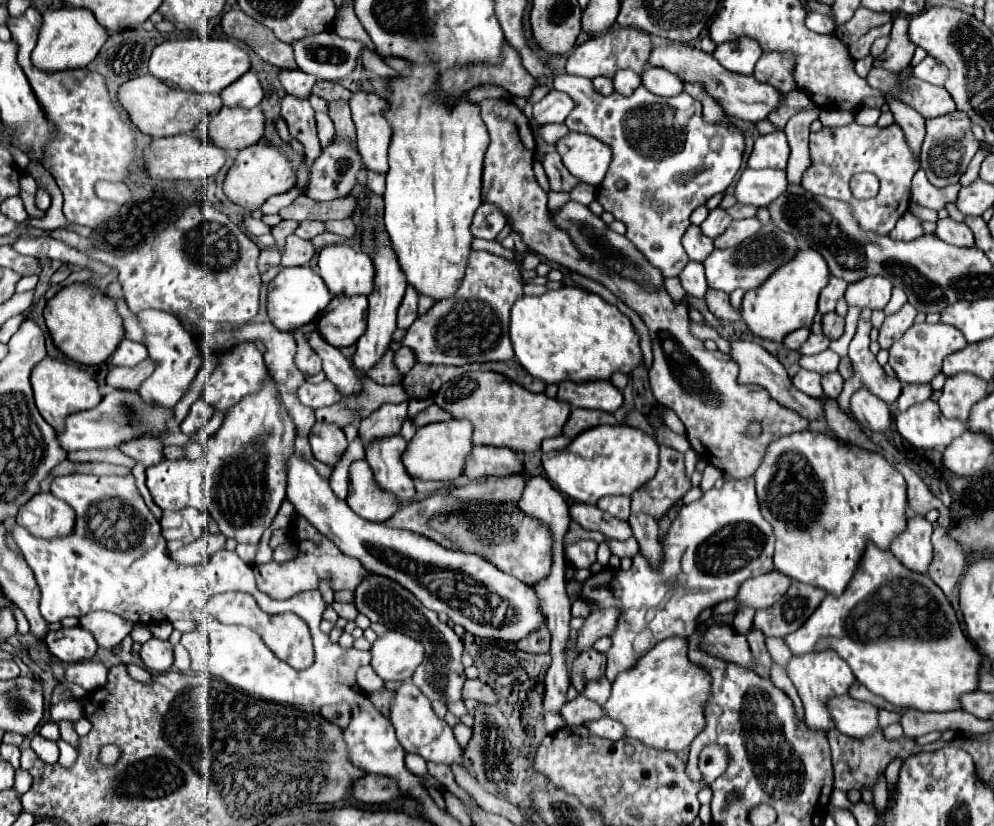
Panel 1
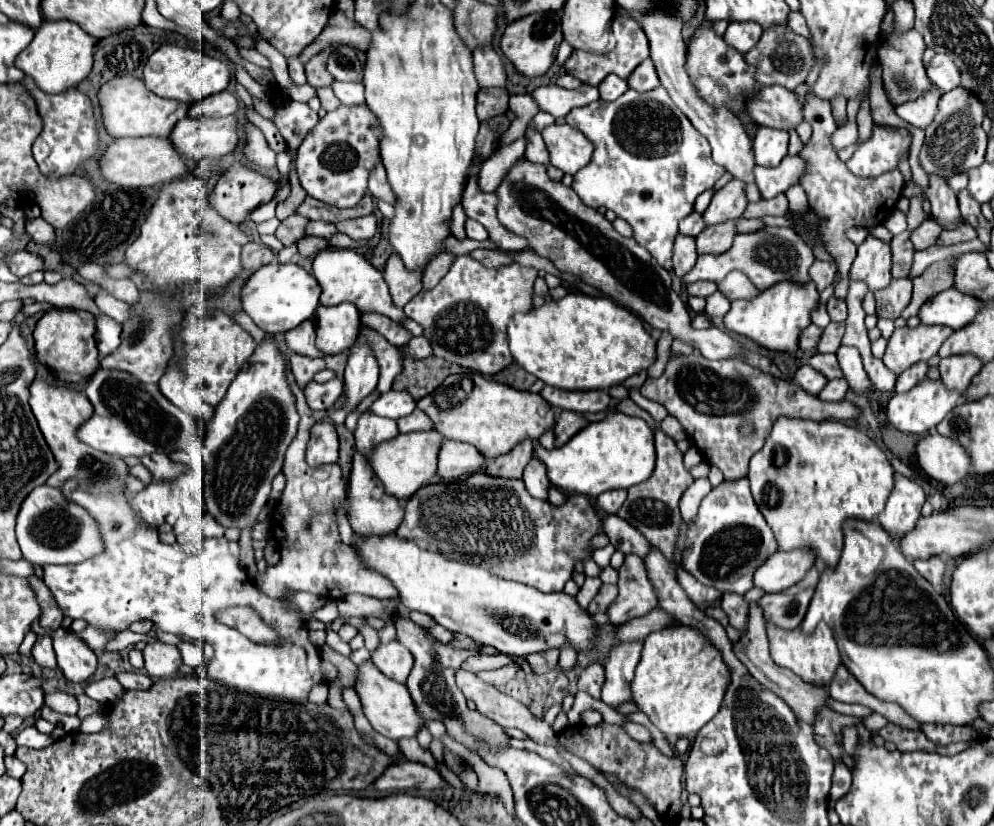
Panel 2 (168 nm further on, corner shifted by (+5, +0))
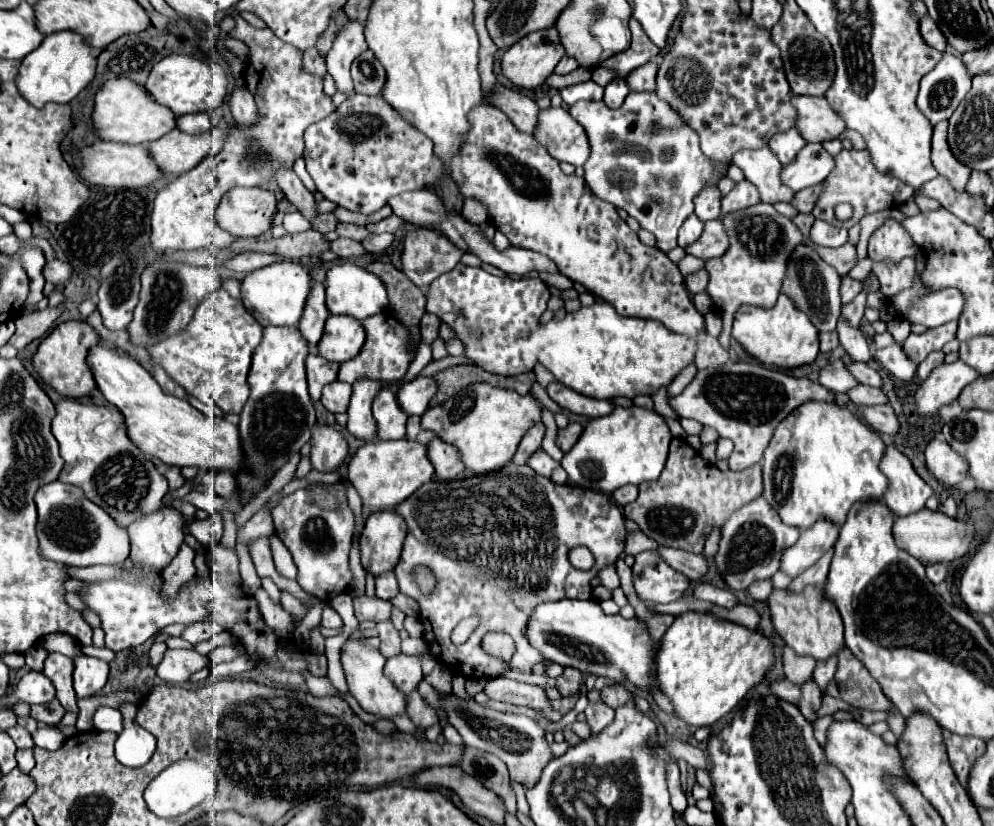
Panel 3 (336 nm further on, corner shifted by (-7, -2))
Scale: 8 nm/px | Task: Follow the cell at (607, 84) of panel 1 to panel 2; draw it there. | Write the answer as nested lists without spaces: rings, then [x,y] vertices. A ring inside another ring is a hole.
[[[548,84],[548,86],[536,88],[534,98],[536,98],[540,110],[546,110],[554,118],[560,118],[560,116],[566,116],[572,108],[586,106],[586,104],[598,100],[600,94],[598,94],[598,88],[588,86],[588,84],[582,84],[576,90],[568,90],[568,88],[556,86],[556,84]]]

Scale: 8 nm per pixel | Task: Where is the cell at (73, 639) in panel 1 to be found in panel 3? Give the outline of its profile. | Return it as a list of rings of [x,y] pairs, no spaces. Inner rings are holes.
[[[78,654],[74,658],[74,690],[78,698],[100,692],[108,678],[108,662]]]

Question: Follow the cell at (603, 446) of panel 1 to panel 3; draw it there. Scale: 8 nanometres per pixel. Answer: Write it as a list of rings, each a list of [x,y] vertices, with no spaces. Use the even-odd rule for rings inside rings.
[[[616,406],[612,414],[590,420],[584,426],[584,432],[576,446],[564,454],[562,468],[566,470],[568,482],[572,486],[612,494],[626,484],[638,486],[642,482],[656,480],[664,470],[670,440],[672,434],[664,418],[654,410],[638,406]]]

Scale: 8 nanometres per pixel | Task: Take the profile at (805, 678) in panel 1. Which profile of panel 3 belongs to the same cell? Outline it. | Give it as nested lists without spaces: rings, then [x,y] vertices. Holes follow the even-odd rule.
[[[808,586],[802,594],[788,594],[784,590],[774,590],[768,600],[772,624],[778,632],[778,636],[790,646],[798,656],[810,656],[816,662],[828,660],[832,656],[838,656],[844,648],[844,626],[840,612],[832,602],[828,602],[822,594],[822,590],[814,590]]]

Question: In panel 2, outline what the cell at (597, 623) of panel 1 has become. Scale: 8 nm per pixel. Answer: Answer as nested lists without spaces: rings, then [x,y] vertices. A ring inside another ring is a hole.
[[[626,556],[618,574],[620,594],[608,608],[612,624],[624,624],[632,618],[648,614],[658,606],[656,590],[648,580],[646,564],[640,560],[640,556]]]

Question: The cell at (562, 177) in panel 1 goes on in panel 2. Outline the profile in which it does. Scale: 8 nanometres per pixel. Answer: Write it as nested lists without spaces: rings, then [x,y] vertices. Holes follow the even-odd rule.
[[[532,122],[526,128],[526,158],[532,162],[540,162],[540,164],[548,166],[548,150],[544,146],[540,132],[534,128]]]

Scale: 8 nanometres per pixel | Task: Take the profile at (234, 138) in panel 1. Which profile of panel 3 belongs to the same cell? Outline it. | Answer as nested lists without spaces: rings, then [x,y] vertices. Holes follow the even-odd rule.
[[[218,126],[204,134],[184,134],[174,128],[160,140],[148,144],[148,150],[164,172],[178,176],[198,166],[208,154],[218,154],[226,142],[226,136],[228,132]]]

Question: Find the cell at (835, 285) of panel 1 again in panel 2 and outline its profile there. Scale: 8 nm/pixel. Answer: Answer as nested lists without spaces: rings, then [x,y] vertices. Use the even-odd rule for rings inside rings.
[[[814,260],[814,264],[810,266],[810,276],[818,288],[818,292],[822,292],[836,274],[836,264],[834,262],[822,262],[822,260]]]

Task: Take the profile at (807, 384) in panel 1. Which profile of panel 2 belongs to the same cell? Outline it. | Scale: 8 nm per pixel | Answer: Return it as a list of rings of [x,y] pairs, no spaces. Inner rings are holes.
[[[804,364],[798,368],[794,380],[806,390],[806,392],[812,392],[812,394],[820,394],[820,390],[828,384],[828,378],[824,374],[820,374],[818,370],[814,370],[812,366]]]

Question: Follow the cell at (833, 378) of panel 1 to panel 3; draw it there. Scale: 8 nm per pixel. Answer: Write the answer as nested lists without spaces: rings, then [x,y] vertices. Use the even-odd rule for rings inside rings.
[[[854,386],[852,390],[846,392],[848,398],[854,402],[854,404],[864,404],[864,406],[870,406],[870,404],[886,404],[886,396],[880,388],[872,388],[872,386]]]

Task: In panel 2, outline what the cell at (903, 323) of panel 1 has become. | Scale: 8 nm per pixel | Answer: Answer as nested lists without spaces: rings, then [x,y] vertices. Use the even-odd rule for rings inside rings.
[[[892,278],[892,282],[874,292],[876,296],[876,314],[884,318],[898,318],[902,308],[910,302],[912,296],[912,280],[910,278]]]

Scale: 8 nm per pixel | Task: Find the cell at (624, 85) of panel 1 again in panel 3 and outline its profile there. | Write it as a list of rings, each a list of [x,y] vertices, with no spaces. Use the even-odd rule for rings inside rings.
[[[614,78],[614,80],[604,88],[604,102],[606,102],[610,108],[618,108],[618,106],[624,102],[624,98],[626,98],[628,92],[630,92],[630,88],[628,88],[626,80],[624,80],[624,78]]]

